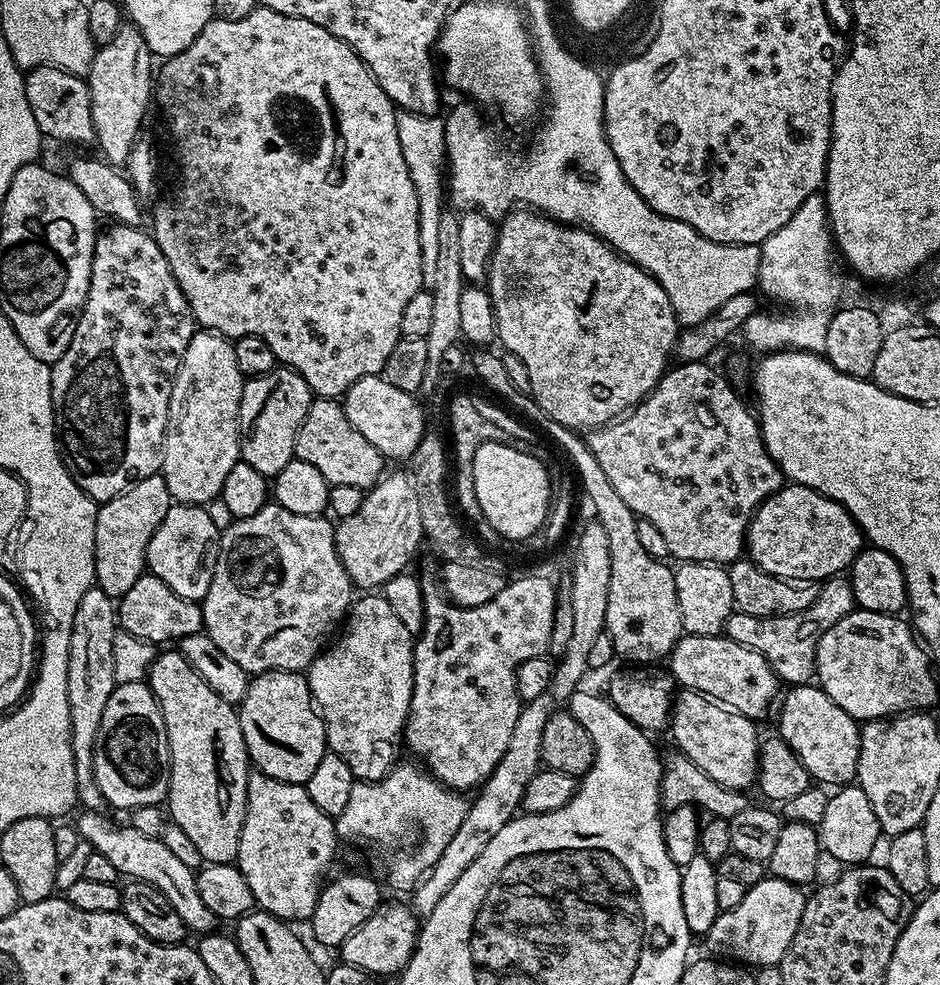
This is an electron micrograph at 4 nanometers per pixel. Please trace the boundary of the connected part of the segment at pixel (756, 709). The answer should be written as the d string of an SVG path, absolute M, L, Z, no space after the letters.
M684 634L673 646L671 660L670 676L681 689L700 692L709 700L715 700L716 703L739 712L741 716L749 716L754 722L760 722L767 714L776 691L778 696L782 688L776 671L772 669L770 662L766 662L766 658L762 658L760 652L742 646L723 634L718 636Z

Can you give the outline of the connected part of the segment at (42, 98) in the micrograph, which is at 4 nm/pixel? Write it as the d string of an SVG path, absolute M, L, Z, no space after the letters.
M38 64L34 68L27 69L24 76L24 89L26 90L26 102L30 102L30 110L34 114L34 122L38 122L41 133L52 140L65 140L68 144L89 144L96 138L94 130L94 118L92 117L92 103L90 102L90 90L87 79L83 75L67 72L65 68L55 68L49 64Z

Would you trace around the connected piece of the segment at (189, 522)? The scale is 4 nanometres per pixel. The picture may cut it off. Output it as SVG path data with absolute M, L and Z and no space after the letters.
M173 503L158 530L154 530L154 538L150 538L146 568L151 575L162 578L174 594L200 602L206 590L210 590L210 578L214 574L219 553L220 536L214 522L210 522L207 507Z

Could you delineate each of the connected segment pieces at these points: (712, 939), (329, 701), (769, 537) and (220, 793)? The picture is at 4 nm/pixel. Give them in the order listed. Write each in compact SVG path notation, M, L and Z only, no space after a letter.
M775 878L758 881L753 888L749 888L746 898L734 906L734 910L720 912L710 926L706 933L708 948L712 951L709 953L744 966L765 968L771 964L779 965L798 930L798 922L802 922L805 899L805 889L799 884Z
M364 594L364 596L353 603L347 617L346 623L343 625L342 631L339 633L340 641L336 645L325 647L320 655L308 665L306 675L308 677L308 685L312 691L312 699L319 711L321 718L324 719L324 734L326 737L327 747L334 754L342 757L349 766L352 767L352 774L357 779L367 779L374 768L373 754L376 745L392 739L394 736L399 737L404 730L404 723L408 721L408 711L410 710L410 702L412 701L412 679L414 678L414 666L412 665L412 649L414 647L414 636L406 630L406 626L402 626L402 622L394 614L394 610L390 610L390 602L386 602L386 598L382 594Z
M788 482L781 487L780 491L766 497L756 509L756 513L752 515L752 520L748 523L746 552L752 563L771 576L777 576L783 580L823 582L851 569L854 558L865 544L864 533L841 504L806 486Z
M179 650L161 651L147 672L146 683L152 687L154 698L162 710L166 726L168 753L172 759L168 773L166 812L171 823L182 828L194 842L204 862L230 864L235 861L242 838L242 826L248 813L248 777L250 761L237 709L224 701L211 686L186 662Z

